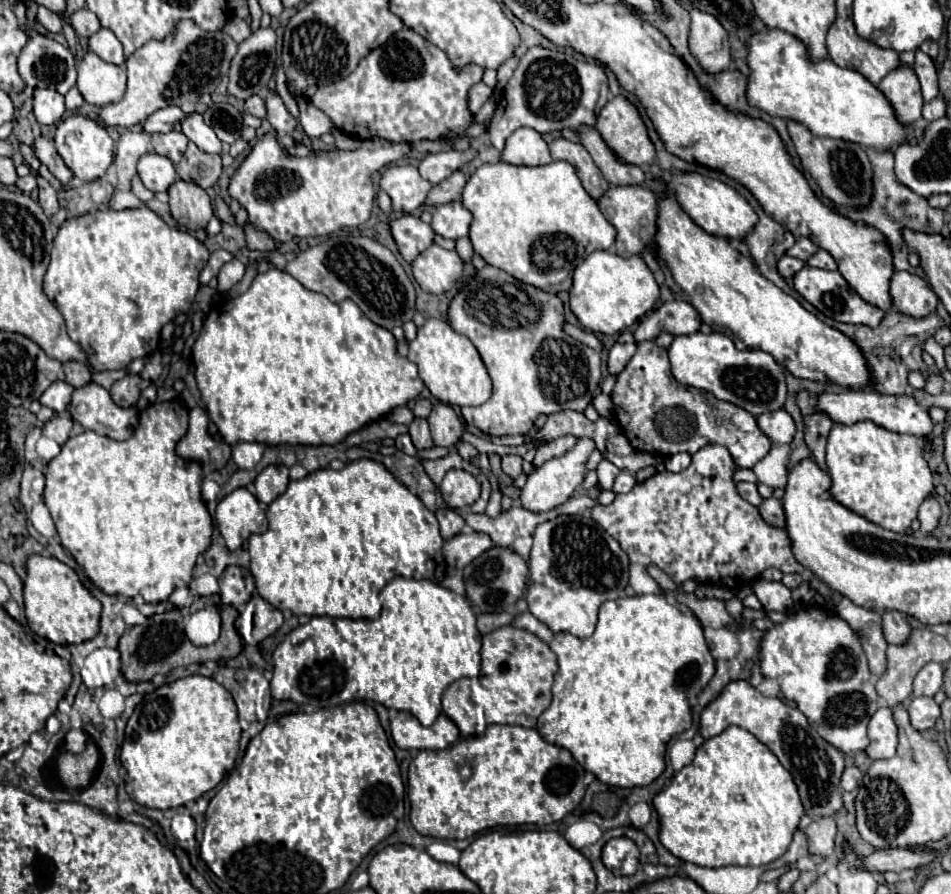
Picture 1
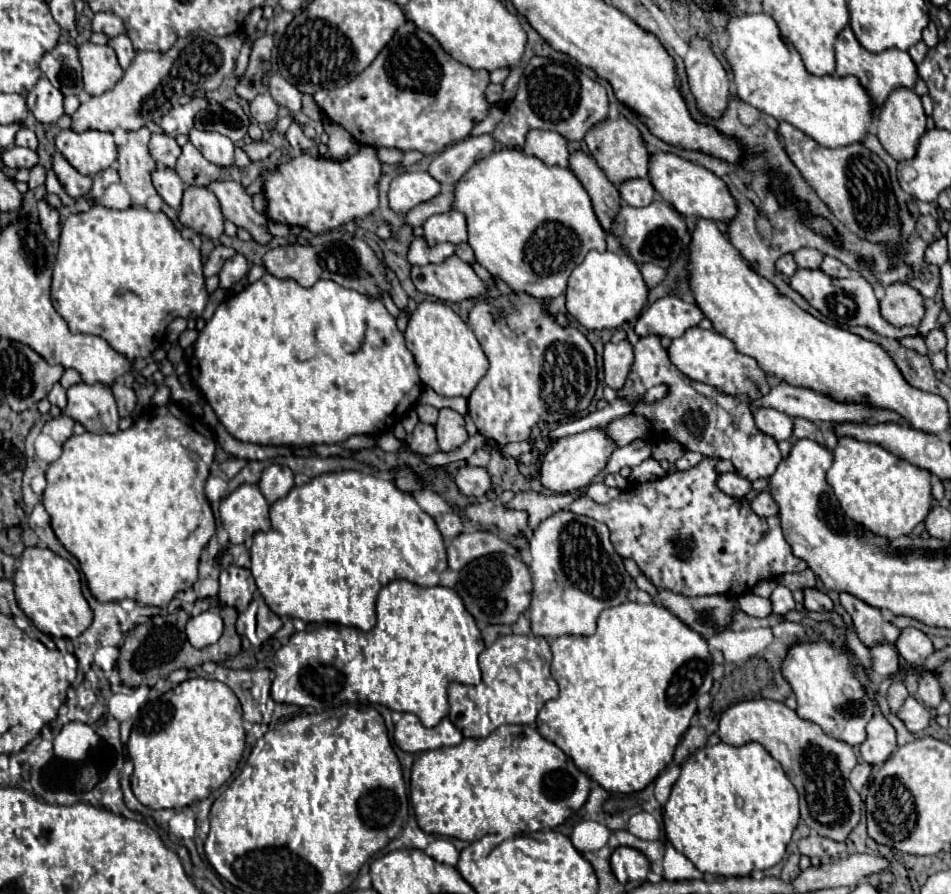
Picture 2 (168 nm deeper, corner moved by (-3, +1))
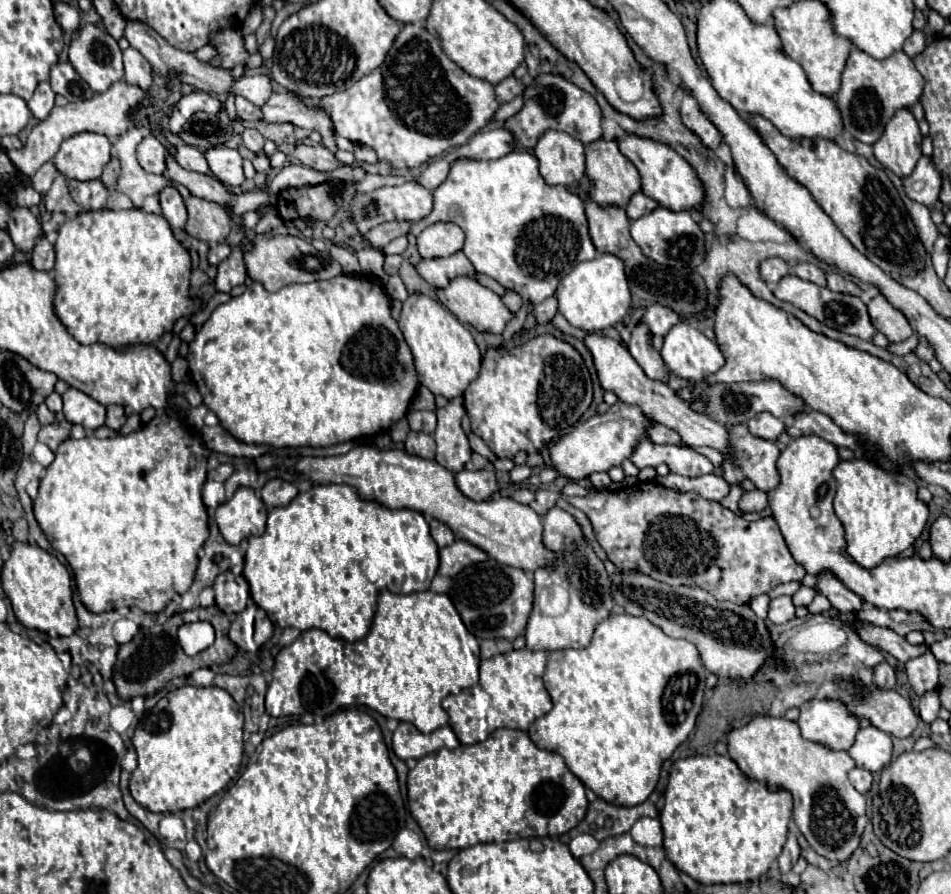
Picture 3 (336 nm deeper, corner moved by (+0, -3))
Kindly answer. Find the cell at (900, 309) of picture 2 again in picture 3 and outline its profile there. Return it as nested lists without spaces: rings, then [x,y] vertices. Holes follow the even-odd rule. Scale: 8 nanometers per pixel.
[[[883,294],[875,296],[869,304],[869,316],[873,326],[883,332],[891,342],[903,342],[905,338],[909,338],[915,330],[911,328],[909,320],[905,318],[905,314],[901,310],[897,310],[893,304],[887,302],[887,298]]]

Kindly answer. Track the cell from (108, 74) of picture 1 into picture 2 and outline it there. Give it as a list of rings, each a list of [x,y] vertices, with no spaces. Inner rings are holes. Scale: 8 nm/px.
[[[82,42],[78,46],[78,58],[82,64],[84,88],[92,96],[110,90],[124,74],[124,70],[118,64],[116,52],[108,44],[98,46],[92,42]]]

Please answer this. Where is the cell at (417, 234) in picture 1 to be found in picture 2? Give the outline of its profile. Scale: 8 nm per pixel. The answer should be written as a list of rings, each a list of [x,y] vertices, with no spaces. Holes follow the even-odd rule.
[[[422,236],[414,238],[414,242],[410,244],[408,250],[408,262],[410,264],[442,264],[444,260],[448,260],[448,256],[454,256],[456,246],[454,244],[438,244],[438,246],[428,246],[424,242]]]

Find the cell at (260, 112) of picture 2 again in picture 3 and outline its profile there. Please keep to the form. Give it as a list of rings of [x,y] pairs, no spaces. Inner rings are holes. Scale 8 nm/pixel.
[[[275,92],[261,110],[263,110],[263,120],[265,122],[279,122],[279,124],[291,122],[291,124],[301,126],[301,128],[317,130],[323,138],[321,140],[323,146],[327,146],[327,150],[331,150],[333,154],[337,152],[331,118],[321,108],[301,102],[291,92],[285,92],[285,94]]]

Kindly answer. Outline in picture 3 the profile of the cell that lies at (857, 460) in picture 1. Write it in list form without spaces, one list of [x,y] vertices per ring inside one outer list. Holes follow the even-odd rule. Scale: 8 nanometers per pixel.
[[[869,458],[841,460],[833,468],[837,482],[835,514],[843,522],[847,538],[847,554],[863,568],[873,568],[881,560],[901,554],[923,532],[929,508],[917,498],[917,480],[905,472],[885,470],[879,462]]]

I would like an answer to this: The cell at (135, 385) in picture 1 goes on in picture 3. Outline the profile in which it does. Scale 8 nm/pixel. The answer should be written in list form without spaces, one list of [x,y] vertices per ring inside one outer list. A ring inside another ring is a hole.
[[[109,404],[107,406],[107,426],[113,428],[113,430],[119,430],[123,424],[127,422],[127,412],[123,406],[119,404]]]

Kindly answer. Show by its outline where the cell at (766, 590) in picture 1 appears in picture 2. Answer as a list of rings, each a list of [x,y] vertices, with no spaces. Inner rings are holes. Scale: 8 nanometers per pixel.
[[[782,584],[774,588],[774,592],[772,592],[772,596],[770,596],[770,602],[772,602],[774,614],[780,614],[780,616],[788,614],[788,612],[794,610],[794,606],[796,606],[796,602],[794,602],[794,598],[792,598],[792,592],[790,592],[786,586],[782,586]]]

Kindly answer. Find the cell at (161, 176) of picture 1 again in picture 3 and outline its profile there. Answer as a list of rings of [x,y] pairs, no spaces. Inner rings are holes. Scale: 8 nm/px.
[[[167,186],[159,192],[159,200],[161,200],[161,208],[163,208],[163,216],[165,220],[171,224],[173,232],[183,230],[185,220],[187,220],[187,210],[183,204],[181,194],[175,190],[175,186]]]

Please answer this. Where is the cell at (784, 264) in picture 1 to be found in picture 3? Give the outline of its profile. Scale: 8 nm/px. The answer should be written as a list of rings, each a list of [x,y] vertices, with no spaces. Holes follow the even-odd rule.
[[[769,258],[761,264],[761,278],[769,284],[775,284],[779,282],[783,276],[789,274],[789,266],[785,260],[781,258]]]

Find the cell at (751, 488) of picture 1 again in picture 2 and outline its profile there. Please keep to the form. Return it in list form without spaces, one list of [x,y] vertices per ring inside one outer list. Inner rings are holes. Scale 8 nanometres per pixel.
[[[724,472],[724,474],[718,474],[718,480],[716,480],[716,486],[732,496],[732,498],[744,498],[748,492],[750,492],[750,482],[744,480],[742,476],[734,474],[734,472]]]

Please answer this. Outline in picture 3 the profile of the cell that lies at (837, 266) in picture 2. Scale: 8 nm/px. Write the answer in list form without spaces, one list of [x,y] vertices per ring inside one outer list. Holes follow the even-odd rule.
[[[829,272],[827,274],[827,288],[833,290],[833,292],[845,292],[845,294],[861,296],[859,286],[851,278],[847,278],[843,274],[837,274],[837,272]]]

